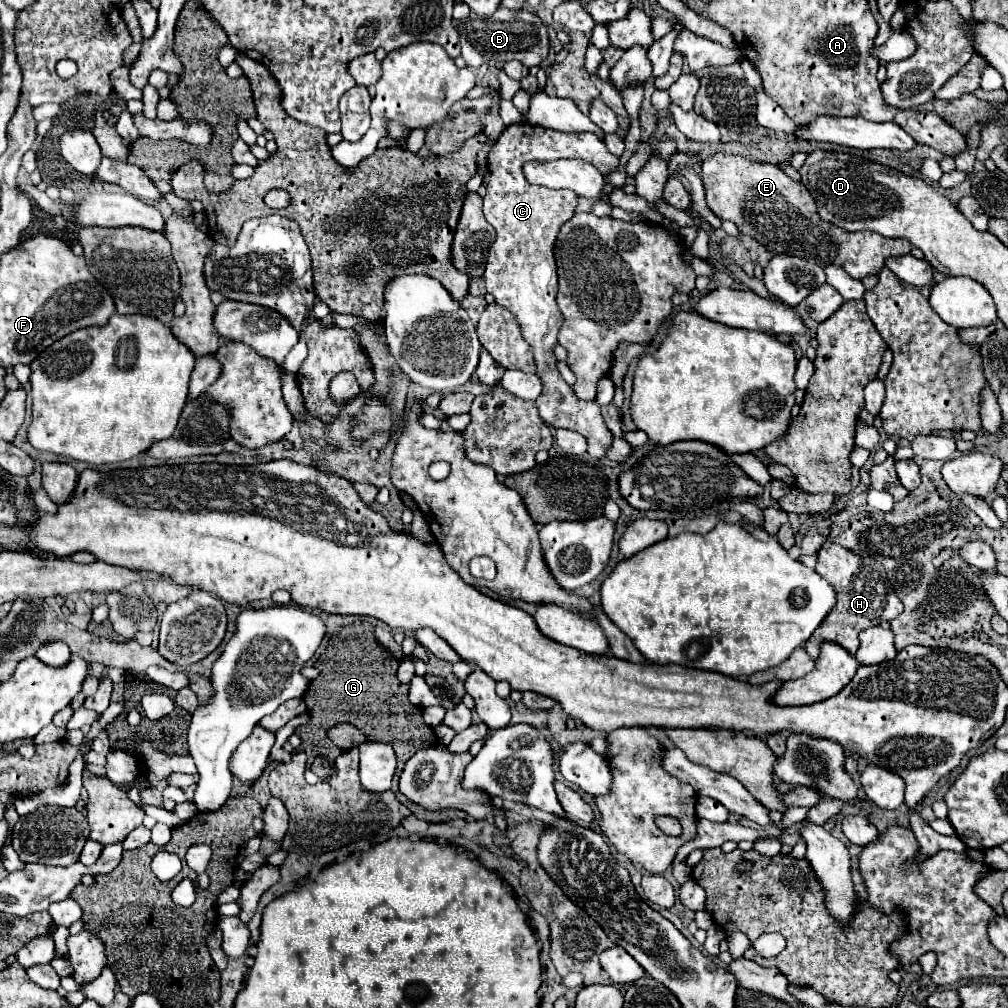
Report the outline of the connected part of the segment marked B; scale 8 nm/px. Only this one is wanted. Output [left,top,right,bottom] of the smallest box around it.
[457,9,549,67]

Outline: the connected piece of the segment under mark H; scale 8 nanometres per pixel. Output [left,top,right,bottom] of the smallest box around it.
[805,541,903,659]

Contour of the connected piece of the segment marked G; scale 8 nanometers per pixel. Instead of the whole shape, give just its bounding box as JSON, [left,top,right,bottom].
[295,621,435,765]

